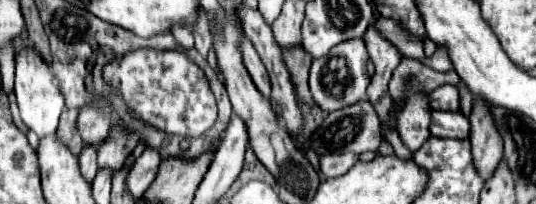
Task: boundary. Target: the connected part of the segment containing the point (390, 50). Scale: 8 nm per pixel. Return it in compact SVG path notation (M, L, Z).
M370 25L366 35L364 35L370 59L376 65L376 73L368 85L368 101L376 103L386 91L388 91L388 81L392 77L392 71L398 67L402 53L398 51L396 45L392 45L388 39L384 39L384 35Z

